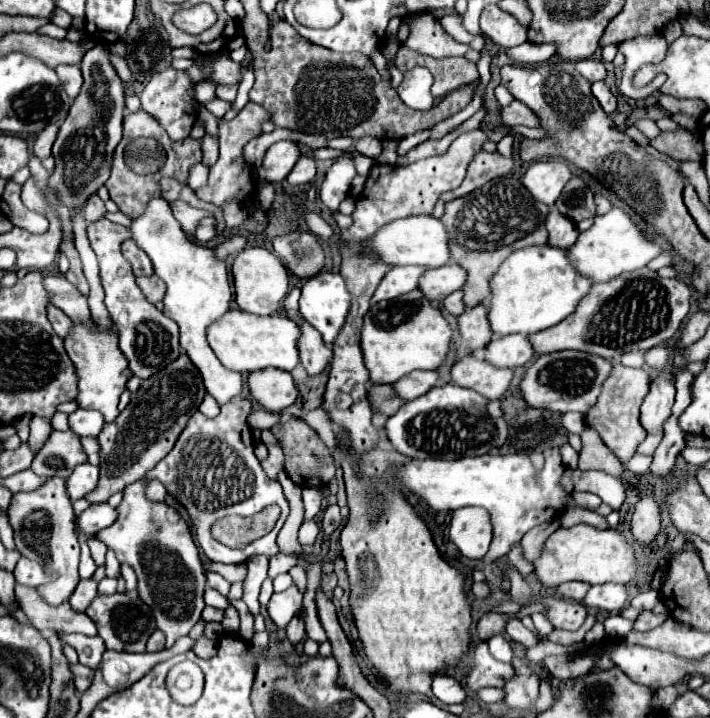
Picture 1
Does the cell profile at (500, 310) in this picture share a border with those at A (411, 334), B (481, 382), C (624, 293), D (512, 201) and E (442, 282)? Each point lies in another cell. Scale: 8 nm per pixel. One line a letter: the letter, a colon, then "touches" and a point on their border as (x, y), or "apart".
A: apart
B: apart
C: touches (567, 316)
D: touches (504, 260)
E: apart

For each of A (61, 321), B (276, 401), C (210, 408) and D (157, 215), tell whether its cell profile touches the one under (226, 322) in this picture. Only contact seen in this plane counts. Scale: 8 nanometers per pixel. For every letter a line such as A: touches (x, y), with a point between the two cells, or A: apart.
A: apart
B: touches (268, 367)
C: apart
D: touches (214, 351)

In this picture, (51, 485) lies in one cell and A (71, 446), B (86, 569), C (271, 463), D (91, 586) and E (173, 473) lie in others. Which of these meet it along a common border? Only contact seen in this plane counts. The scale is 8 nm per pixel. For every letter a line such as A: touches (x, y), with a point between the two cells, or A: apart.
A: touches (57, 476)
B: touches (79, 561)
C: apart
D: touches (73, 590)
E: apart

